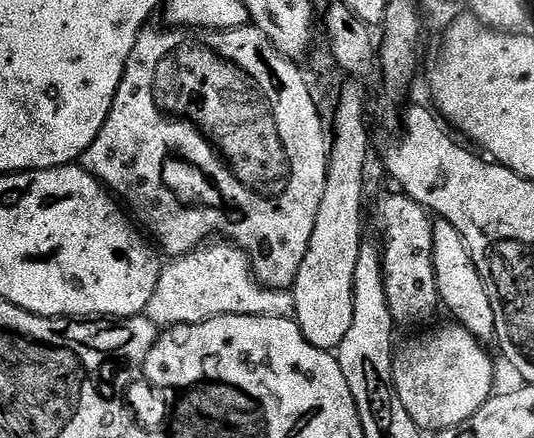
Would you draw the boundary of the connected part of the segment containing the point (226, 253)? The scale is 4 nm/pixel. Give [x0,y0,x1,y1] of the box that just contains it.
[143,241,294,328]

